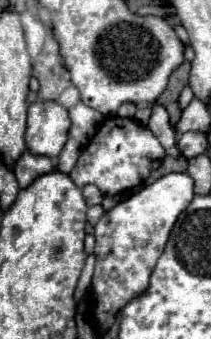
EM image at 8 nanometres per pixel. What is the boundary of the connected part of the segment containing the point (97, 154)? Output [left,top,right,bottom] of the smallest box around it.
[70,116,166,196]

